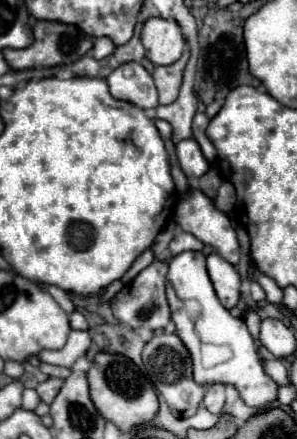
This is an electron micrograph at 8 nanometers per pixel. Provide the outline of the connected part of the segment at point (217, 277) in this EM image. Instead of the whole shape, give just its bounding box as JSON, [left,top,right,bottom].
[207,253,241,309]

